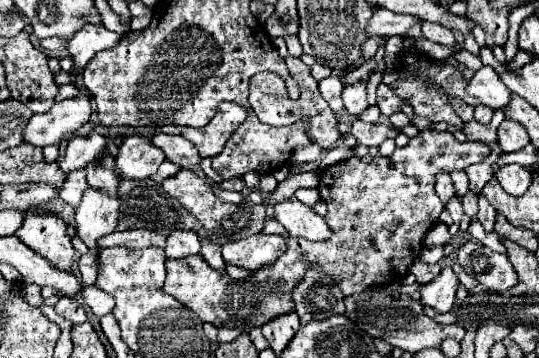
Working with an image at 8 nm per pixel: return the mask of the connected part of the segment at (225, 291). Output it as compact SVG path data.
M423 130L419 136L411 138L407 146L395 148L391 156L353 156L345 162L339 162L331 168L327 168L319 182L319 196L327 204L329 212L325 216L327 224L333 230L333 236L325 242L307 242L299 238L287 240L287 252L271 266L261 268L259 272L253 272L247 280L233 280L227 274L215 272L199 254L191 254L177 260L165 260L167 278L163 290L179 300L183 306L193 310L201 322L211 322L217 328L243 328L243 332L249 334L251 328L263 326L271 316L279 316L283 312L293 310L293 302L289 298L289 290L303 278L305 264L319 264L323 270L339 284L341 292L345 296L363 292L365 288L375 286L387 286L393 282L401 282L405 274L409 272L409 266L423 250L423 236L425 232L437 224L441 210L445 208L435 194L435 176L441 172L453 172L453 170L465 170L467 166L481 162L485 156L489 156L489 148L479 142L459 142L451 132L431 132Z

